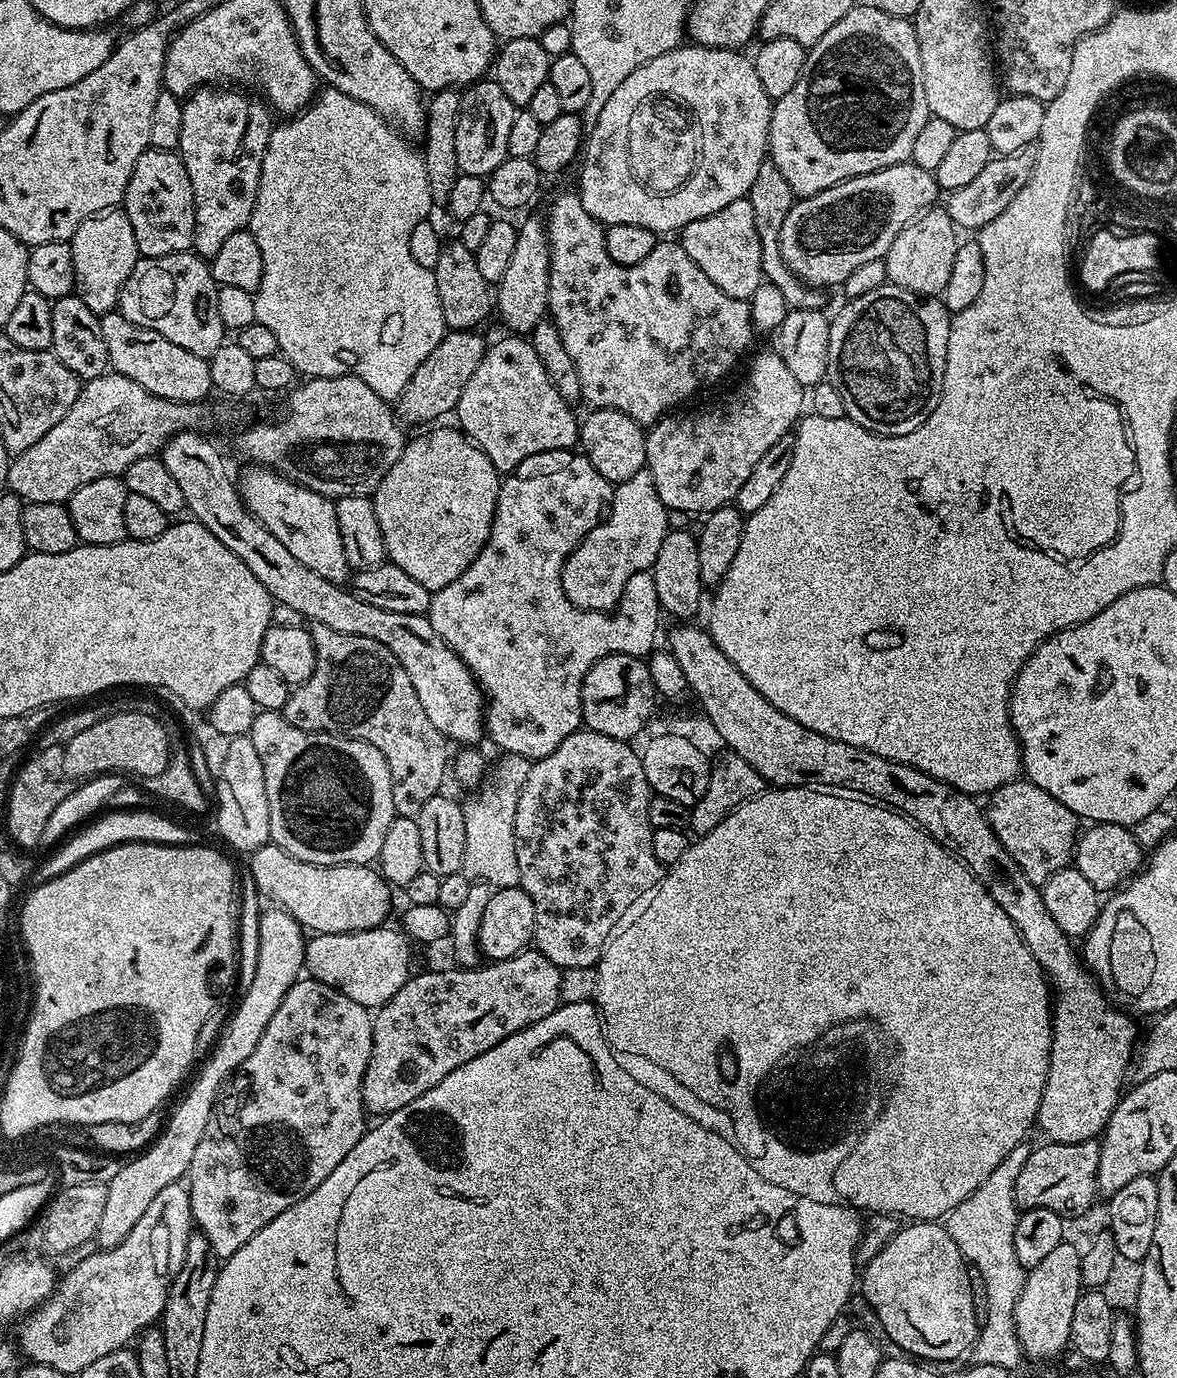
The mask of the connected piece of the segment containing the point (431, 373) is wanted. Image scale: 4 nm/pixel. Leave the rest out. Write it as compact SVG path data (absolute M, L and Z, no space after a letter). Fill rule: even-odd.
M445 331L442 342L438 342L438 346L434 346L434 350L430 350L430 358L426 358L426 362L422 362L422 366L418 366L418 370L414 370L414 378L410 378L410 382L406 386L404 393L400 395L400 399L395 401L394 411L401 424L411 426L411 424L424 424L420 426L428 426L439 416L455 413L458 398L462 398L462 390L466 390L466 382L470 382L470 378L474 374L474 370L478 370L478 362L482 362L486 340L480 337L479 331Z

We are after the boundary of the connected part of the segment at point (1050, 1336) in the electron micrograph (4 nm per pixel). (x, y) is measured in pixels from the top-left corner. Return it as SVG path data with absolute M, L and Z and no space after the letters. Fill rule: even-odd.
M1071 1242L1059 1244L1025 1275L1022 1294L1014 1306L1014 1322L1020 1351L1027 1359L1028 1356L1032 1360L1059 1357L1069 1347L1072 1338L1070 1322L1074 1322L1074 1306L1078 1306L1082 1291L1081 1255L1081 1249L1076 1249Z

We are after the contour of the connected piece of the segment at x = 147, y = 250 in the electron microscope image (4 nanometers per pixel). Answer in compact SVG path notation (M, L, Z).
M151 146L144 151L134 166L134 174L130 174L122 211L130 218L130 230L134 230L141 257L178 254L192 248L196 225L194 190L179 151L167 152Z

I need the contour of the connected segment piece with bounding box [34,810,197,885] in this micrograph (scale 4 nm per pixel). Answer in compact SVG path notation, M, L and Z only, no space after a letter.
M122 810L105 814L103 813L100 817L97 817L92 822L94 824L89 823L74 835L71 835L60 846L62 847L61 850L37 870L34 876L36 881L34 882L37 885L42 885L46 880L52 880L54 877L68 872L73 866L80 864L81 861L120 844L151 843L170 845L172 847L189 847L197 841L192 831L156 812L148 810Z

